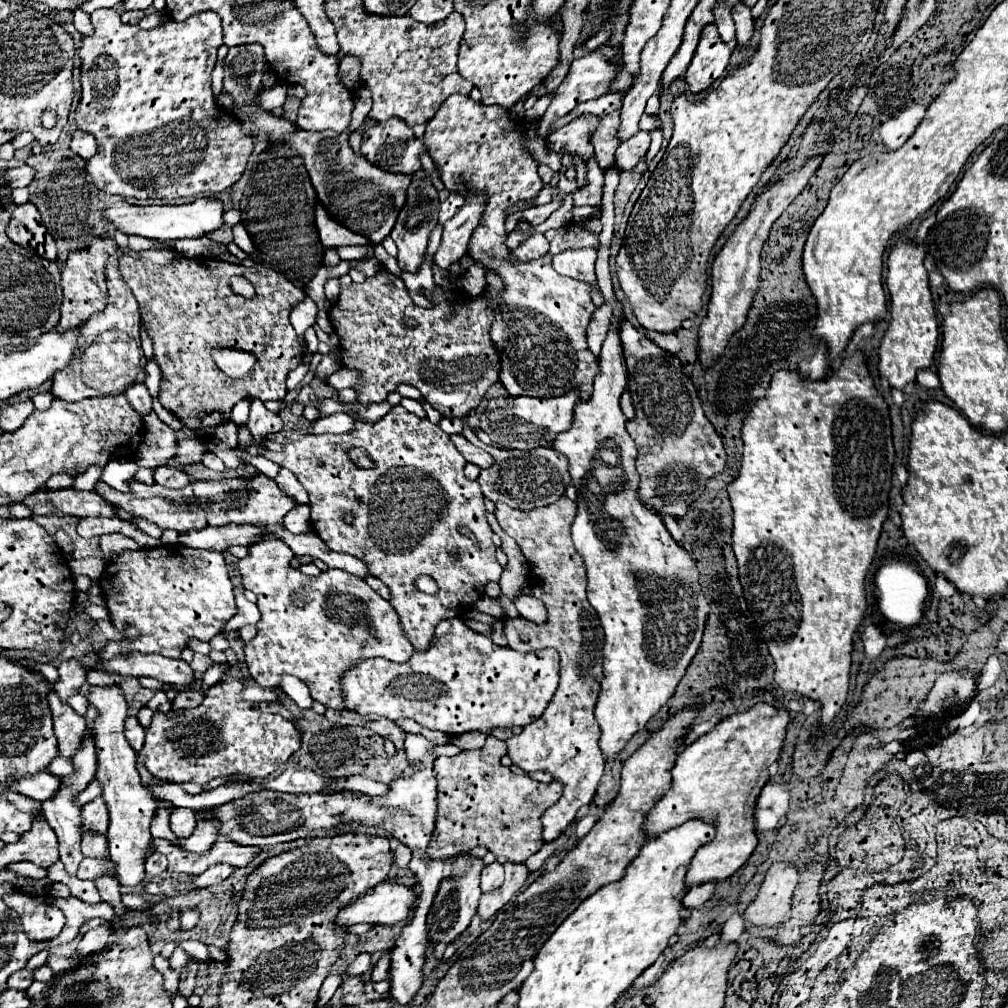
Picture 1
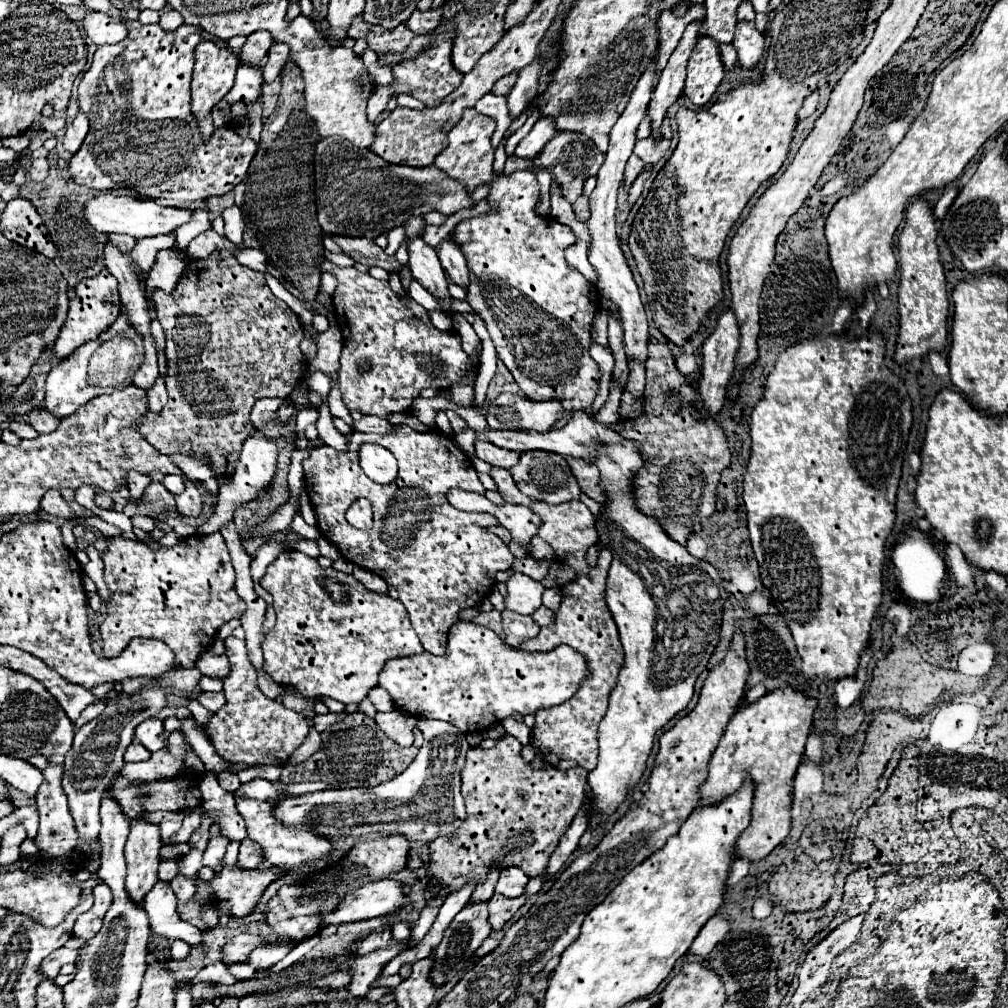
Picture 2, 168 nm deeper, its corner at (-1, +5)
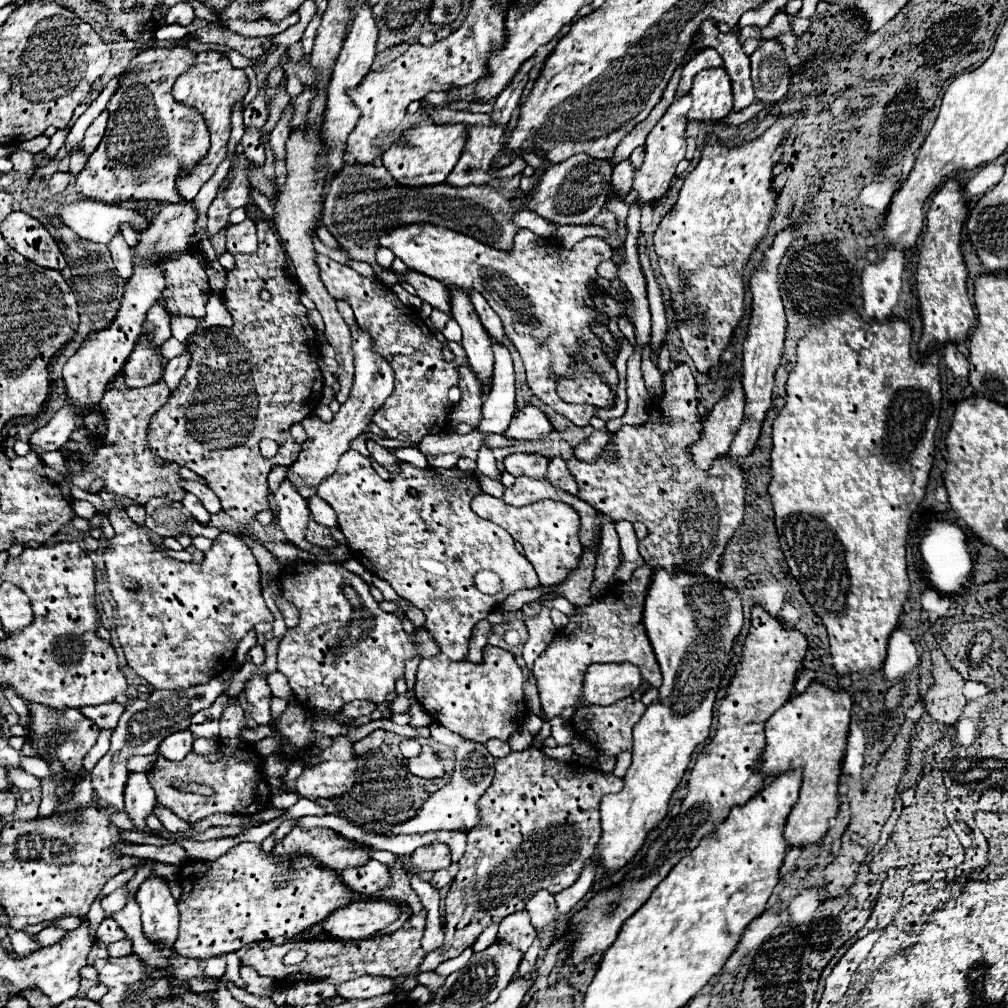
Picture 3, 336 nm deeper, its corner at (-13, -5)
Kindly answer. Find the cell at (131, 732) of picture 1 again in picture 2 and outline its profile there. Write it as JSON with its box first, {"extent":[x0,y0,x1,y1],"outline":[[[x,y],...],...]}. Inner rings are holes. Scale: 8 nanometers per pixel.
{"extent":[135,718,165,752],"outline":[[[151,718],[149,722],[141,722],[135,730],[135,736],[139,736],[139,742],[149,750],[149,752],[157,752],[165,748],[165,728],[163,728],[163,720],[161,718]]]}

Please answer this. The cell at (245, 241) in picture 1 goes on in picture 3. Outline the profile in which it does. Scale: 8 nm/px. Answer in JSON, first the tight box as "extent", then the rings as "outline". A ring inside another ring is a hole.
{"extent":[227,218,257,254],"outline":[[[251,218],[243,220],[241,224],[229,226],[227,232],[227,250],[231,254],[253,254],[257,248],[257,232],[255,232],[255,222]]]}

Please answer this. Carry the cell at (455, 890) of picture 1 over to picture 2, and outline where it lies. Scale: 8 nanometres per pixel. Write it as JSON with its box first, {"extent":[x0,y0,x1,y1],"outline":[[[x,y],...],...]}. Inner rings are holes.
{"extent":[431,902,491,986],"outline":[[[487,902],[483,904],[467,904],[453,920],[453,924],[449,926],[449,930],[445,932],[445,938],[443,942],[439,944],[435,956],[433,956],[433,966],[431,966],[431,982],[433,986],[443,986],[447,982],[453,982],[455,984],[455,974],[457,970],[461,970],[459,962],[463,960],[469,960],[475,956],[477,948],[483,944],[483,940],[489,938],[491,934],[491,924],[487,922]]]}

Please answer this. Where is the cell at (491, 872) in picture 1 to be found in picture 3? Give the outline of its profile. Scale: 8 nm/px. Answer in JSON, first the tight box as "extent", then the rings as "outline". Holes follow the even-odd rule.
{"extent":[525,888,559,944],"outline":[[[541,888],[539,892],[535,892],[535,894],[527,900],[525,910],[527,910],[527,914],[531,916],[531,924],[539,930],[539,936],[541,936],[547,944],[551,944],[551,942],[555,940],[553,928],[555,928],[555,920],[557,920],[557,916],[559,916],[553,896],[551,896],[547,890]]]}

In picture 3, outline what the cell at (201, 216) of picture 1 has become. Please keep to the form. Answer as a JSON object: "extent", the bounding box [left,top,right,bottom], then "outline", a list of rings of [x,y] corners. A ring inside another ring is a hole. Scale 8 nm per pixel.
{"extent":[59,202,149,244],"outline":[[[75,202],[69,206],[59,208],[61,222],[67,224],[77,236],[109,244],[111,238],[121,232],[121,224],[129,222],[135,232],[145,232],[149,228],[149,220],[145,212],[131,210],[119,204],[107,204],[107,202]]]}

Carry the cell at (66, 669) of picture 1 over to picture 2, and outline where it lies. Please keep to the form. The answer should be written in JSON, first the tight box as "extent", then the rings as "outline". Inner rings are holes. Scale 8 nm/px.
{"extent":[101,532,247,668],"outline":[[[219,532],[209,536],[189,536],[179,544],[169,548],[153,550],[143,542],[129,538],[107,538],[107,550],[103,552],[105,562],[105,582],[109,588],[107,616],[101,624],[103,636],[103,656],[115,658],[129,646],[133,638],[157,638],[165,642],[173,654],[179,668],[195,666],[195,660],[213,644],[217,630],[233,620],[241,618],[247,604],[235,592],[235,570],[231,564],[229,548]]]}

